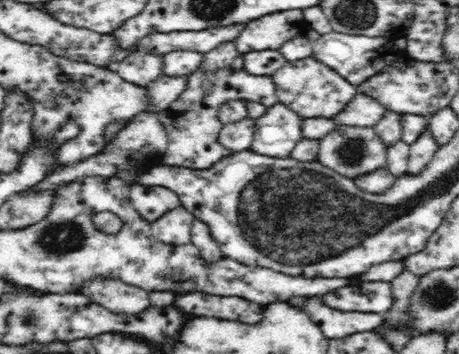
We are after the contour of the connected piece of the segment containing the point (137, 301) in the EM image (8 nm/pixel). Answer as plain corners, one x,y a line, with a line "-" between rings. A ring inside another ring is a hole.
94,279
92,283
84,283
82,293
90,297
94,303
104,305
112,313
134,315
150,307
146,291
130,287
115,279

